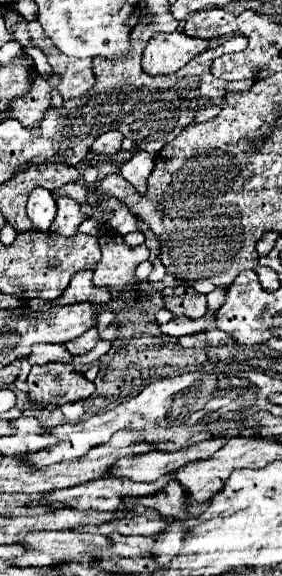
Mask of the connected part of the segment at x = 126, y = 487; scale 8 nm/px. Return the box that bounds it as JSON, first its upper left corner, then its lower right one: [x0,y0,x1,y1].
[35,475,173,511]

